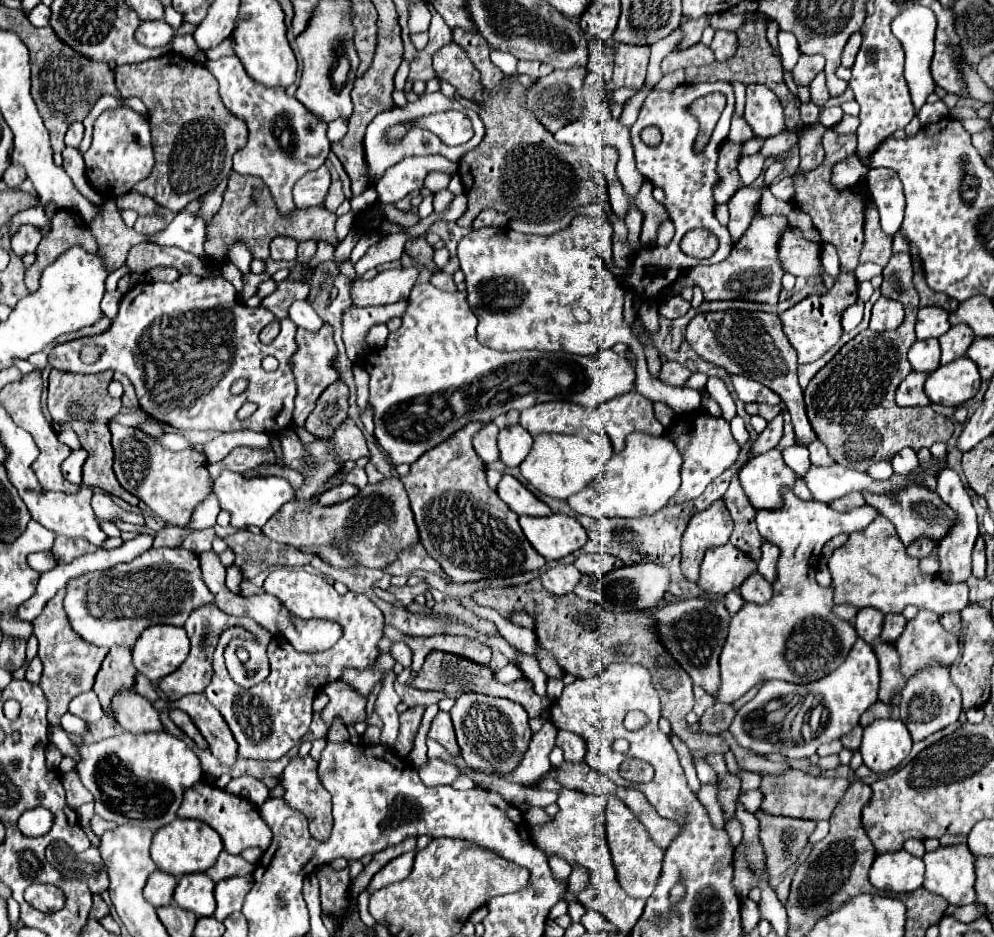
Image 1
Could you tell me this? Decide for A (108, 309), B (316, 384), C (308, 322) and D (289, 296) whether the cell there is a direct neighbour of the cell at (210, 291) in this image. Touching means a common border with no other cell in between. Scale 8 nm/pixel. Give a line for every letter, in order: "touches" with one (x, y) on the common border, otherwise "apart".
A: touches (118, 308)
B: touches (293, 374)
C: touches (293, 321)
D: touches (273, 313)

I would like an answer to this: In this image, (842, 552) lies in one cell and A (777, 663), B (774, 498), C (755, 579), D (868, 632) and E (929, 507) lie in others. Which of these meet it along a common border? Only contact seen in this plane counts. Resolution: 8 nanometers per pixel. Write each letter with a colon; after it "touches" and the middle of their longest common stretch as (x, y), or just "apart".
A: touches (866, 526)
B: apart
C: apart
D: touches (872, 607)
E: touches (894, 527)

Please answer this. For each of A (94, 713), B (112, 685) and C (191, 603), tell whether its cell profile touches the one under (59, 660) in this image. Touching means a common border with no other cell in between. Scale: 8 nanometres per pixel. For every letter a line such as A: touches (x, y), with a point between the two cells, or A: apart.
A: touches (76, 696)
B: touches (99, 669)
C: touches (74, 630)

